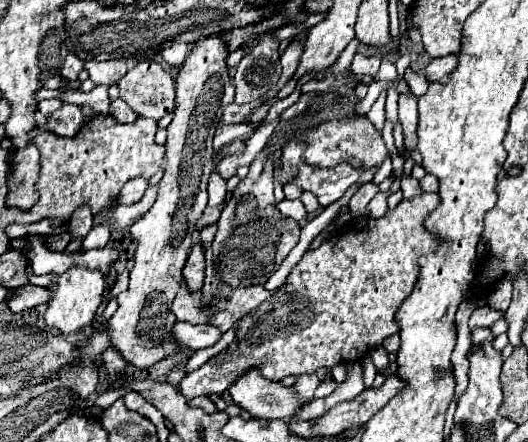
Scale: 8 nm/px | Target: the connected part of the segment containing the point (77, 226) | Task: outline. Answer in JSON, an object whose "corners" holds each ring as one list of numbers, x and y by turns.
{"corners":[[81,205,81,209,77,209,77,213,73,213,73,217,69,219,69,231,71,237,85,237,85,233,93,227,93,215,89,211,87,205]]}

